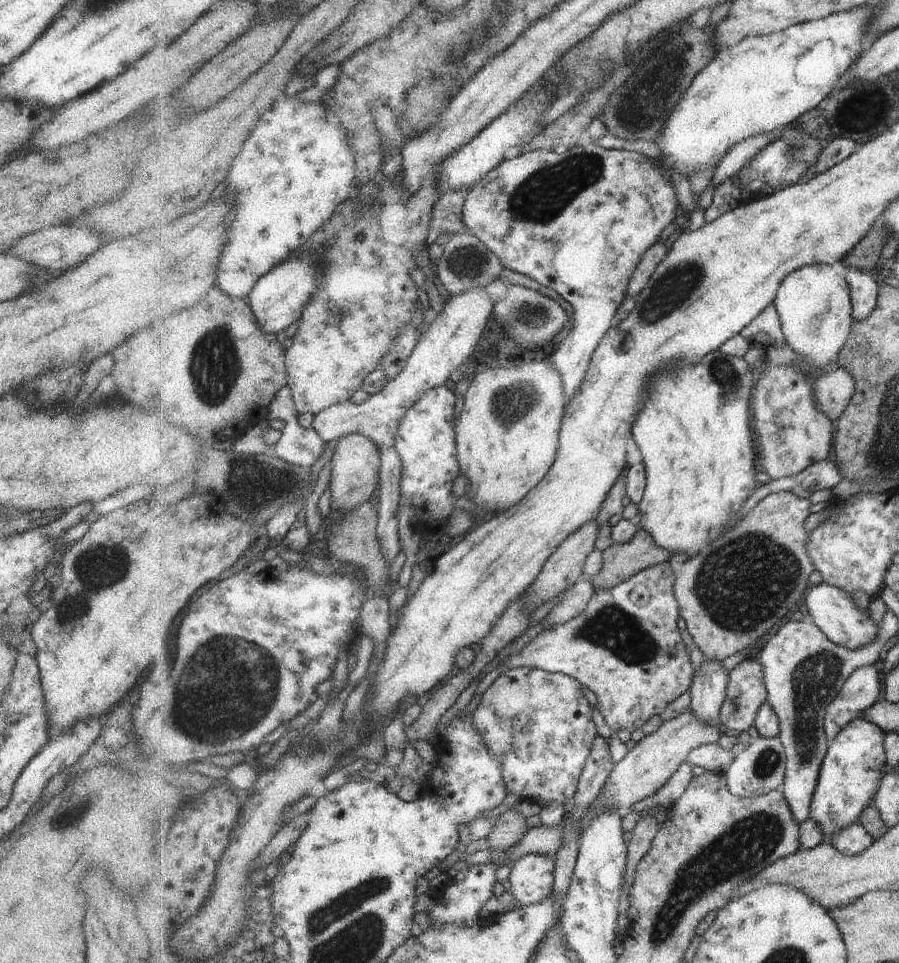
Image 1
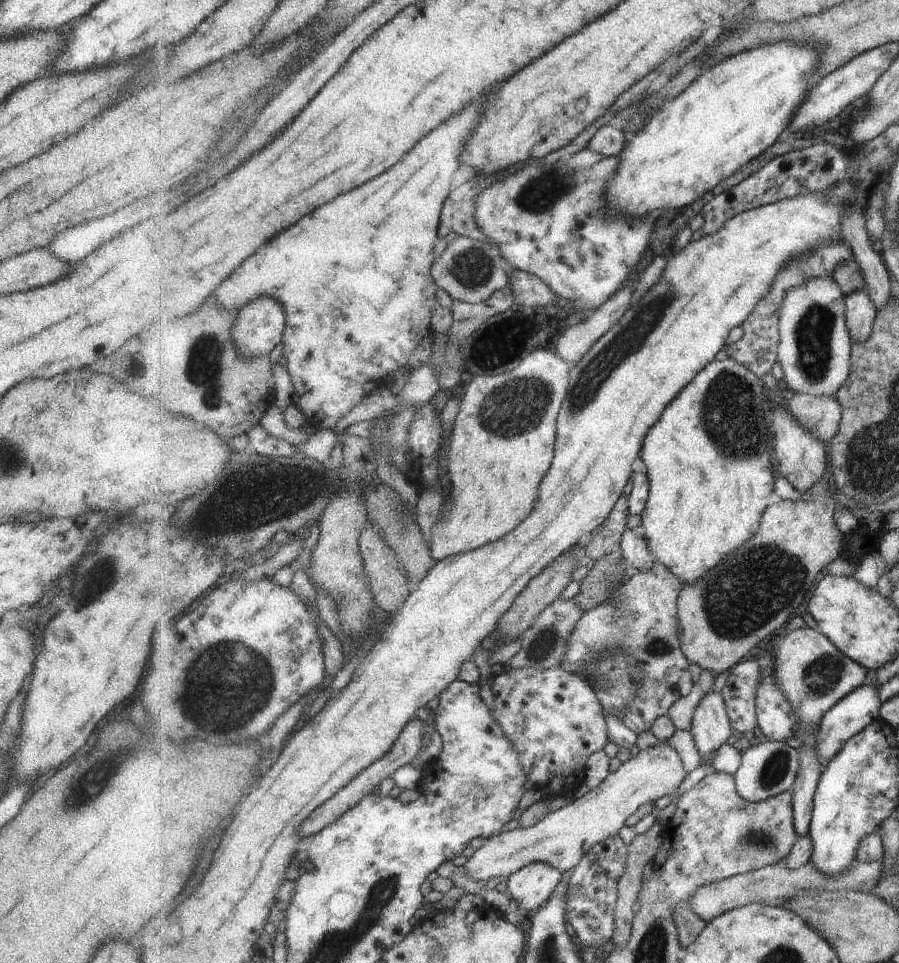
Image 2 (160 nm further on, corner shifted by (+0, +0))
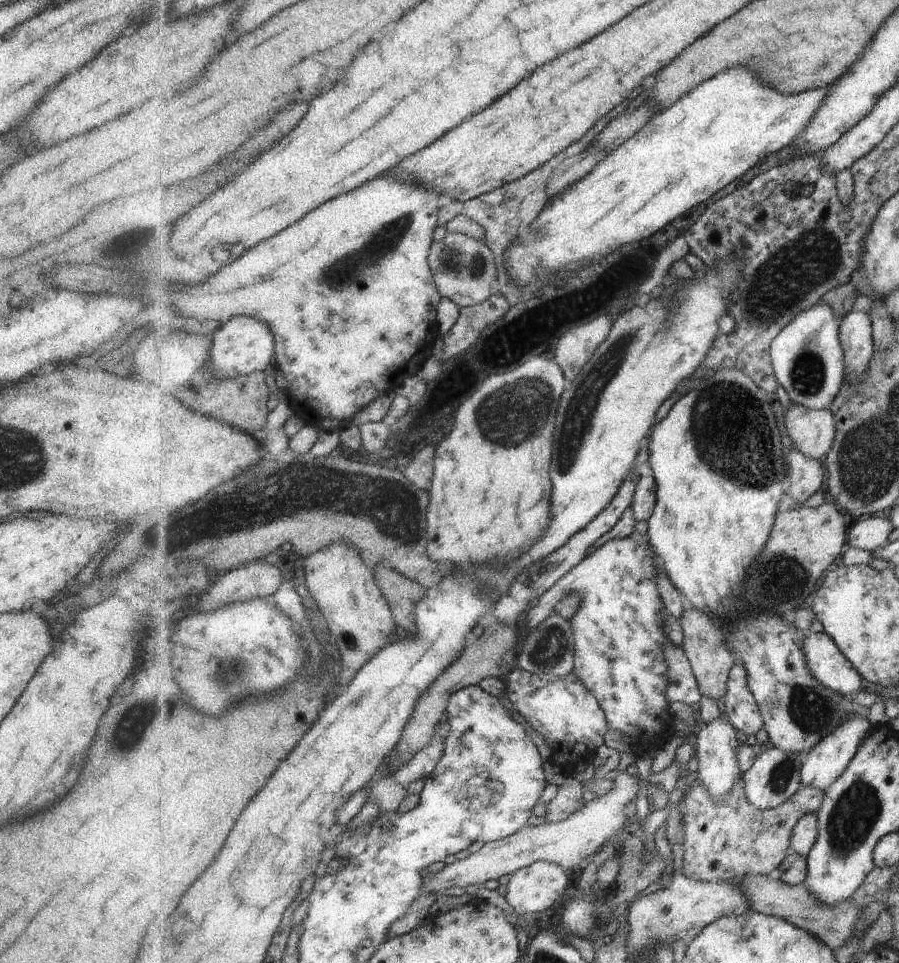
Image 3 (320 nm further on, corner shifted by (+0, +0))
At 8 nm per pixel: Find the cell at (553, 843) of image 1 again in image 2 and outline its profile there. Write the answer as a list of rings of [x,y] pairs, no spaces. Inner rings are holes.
[[[660,743],[640,751],[636,757],[625,761],[619,770],[611,772],[598,786],[566,807],[549,813],[535,826],[519,827],[484,841],[463,864],[463,868],[471,878],[482,884],[497,876],[510,877],[533,863],[544,862],[562,872],[571,870],[595,845],[617,835],[625,822],[649,800],[671,796],[670,810],[675,808],[679,800],[677,792],[686,775],[680,754],[670,744]]]

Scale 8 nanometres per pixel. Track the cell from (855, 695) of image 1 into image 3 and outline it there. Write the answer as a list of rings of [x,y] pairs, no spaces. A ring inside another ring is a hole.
[[[852,715],[834,733],[826,736],[809,754],[800,776],[801,786],[824,789],[836,783],[836,780],[850,767],[861,745],[871,735],[871,723],[865,717]]]

